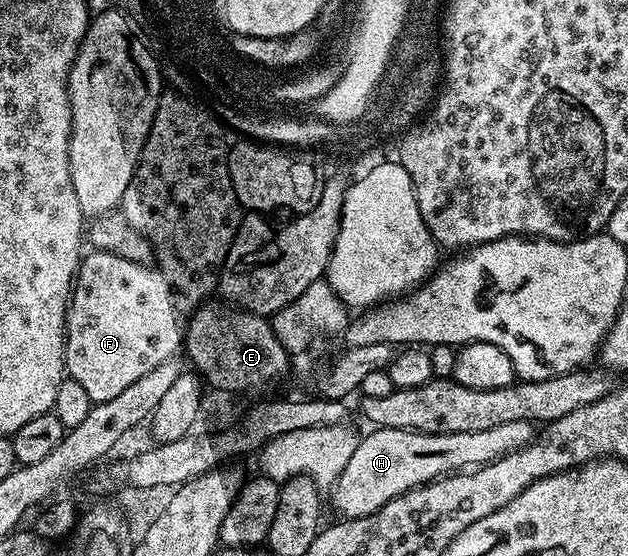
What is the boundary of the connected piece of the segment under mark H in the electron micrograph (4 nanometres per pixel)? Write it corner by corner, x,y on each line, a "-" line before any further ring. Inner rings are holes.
530,420
521,422
501,422
501,426
493,426
493,430
473,430
469,434
429,434
413,430
397,430
378,428
360,439
357,450
353,450
353,458
349,458
349,466
341,474
338,483
333,486
335,492
335,508
344,520
360,520
380,512
390,500
404,496
413,488
421,488
431,481
444,476
454,476
461,472
482,468
484,464
492,464
514,452
526,448
536,439
536,425

